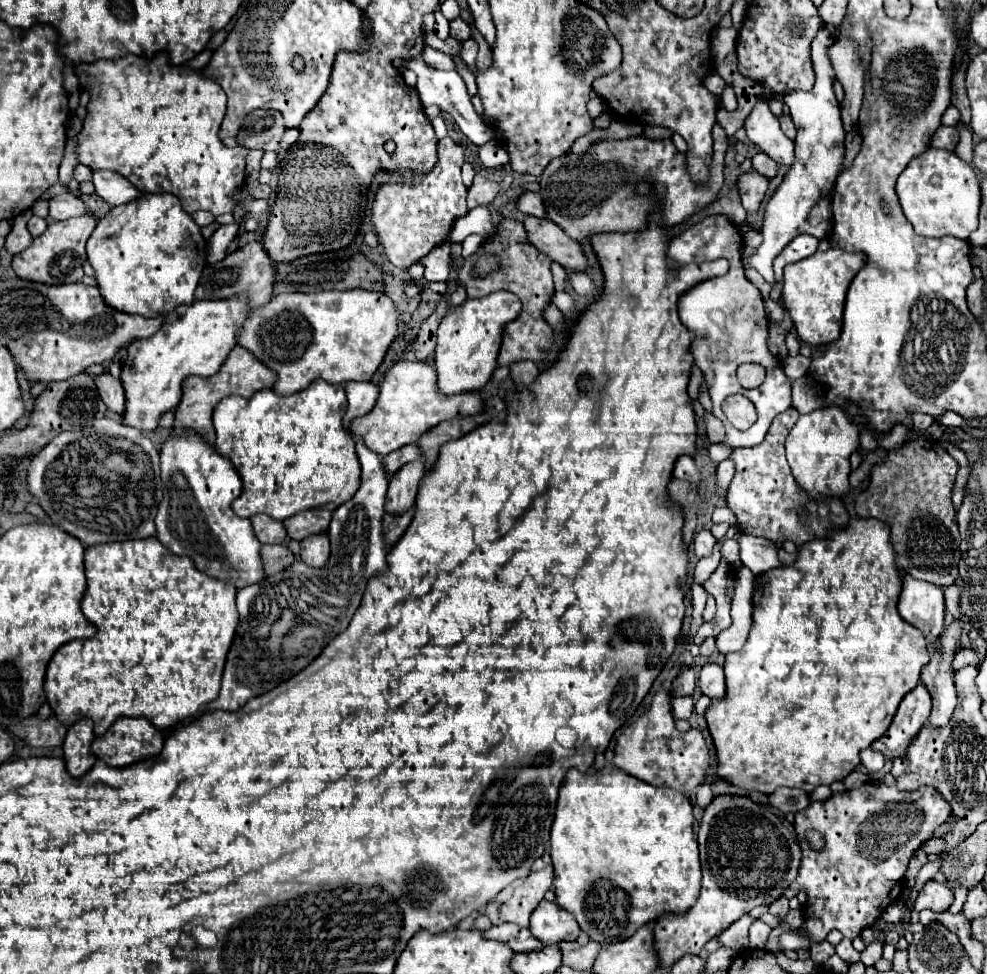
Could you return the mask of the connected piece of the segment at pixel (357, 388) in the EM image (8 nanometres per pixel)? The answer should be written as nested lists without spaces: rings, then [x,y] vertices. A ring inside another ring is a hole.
[[[347,382],[345,391],[348,403],[343,426],[349,428],[351,418],[361,417],[373,409],[379,396],[379,388],[371,382]]]

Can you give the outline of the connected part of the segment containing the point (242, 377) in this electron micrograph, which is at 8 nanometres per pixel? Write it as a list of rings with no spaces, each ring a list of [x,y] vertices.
[[[235,346],[231,350],[229,358],[225,360],[223,368],[215,376],[209,376],[209,378],[189,376],[183,382],[183,398],[175,412],[175,428],[191,428],[197,434],[201,434],[205,440],[215,442],[215,432],[213,432],[213,422],[211,422],[211,414],[213,414],[215,406],[227,396],[251,398],[255,392],[259,392],[263,388],[273,388],[275,380],[277,380],[275,372],[269,370],[267,366],[263,366],[263,362],[259,358],[255,358],[243,346]]]

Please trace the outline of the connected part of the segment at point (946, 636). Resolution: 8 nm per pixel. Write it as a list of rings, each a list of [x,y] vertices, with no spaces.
[[[953,620],[945,628],[945,632],[939,636],[939,646],[937,646],[935,656],[921,670],[921,682],[925,682],[925,686],[933,698],[933,710],[931,710],[931,716],[927,722],[933,728],[945,726],[957,704],[951,662],[957,652],[961,632],[963,632],[963,622]]]

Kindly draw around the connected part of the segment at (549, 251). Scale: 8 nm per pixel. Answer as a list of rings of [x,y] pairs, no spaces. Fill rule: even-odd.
[[[533,216],[525,218],[525,230],[531,244],[551,260],[559,262],[569,272],[585,272],[589,268],[587,256],[577,240],[569,238],[561,226],[551,220],[539,220]]]

